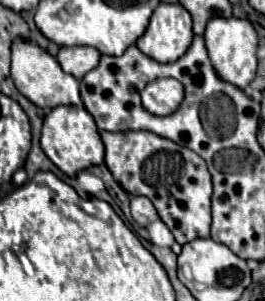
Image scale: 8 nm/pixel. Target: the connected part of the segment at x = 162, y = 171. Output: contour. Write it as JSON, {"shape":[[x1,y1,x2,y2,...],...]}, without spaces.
{"shape":[[101,131,101,139,105,143,105,163,115,181,129,195,149,197,177,243,209,237,213,185,207,165,197,153,149,131]]}

